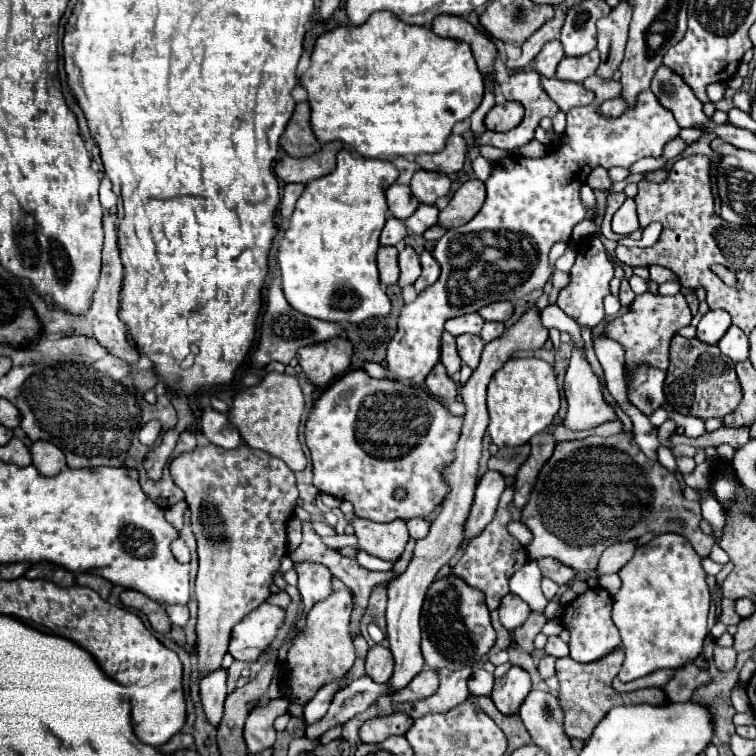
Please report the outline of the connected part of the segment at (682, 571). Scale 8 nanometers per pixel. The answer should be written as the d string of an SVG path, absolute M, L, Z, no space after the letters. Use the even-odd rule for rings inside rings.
M659 534L637 548L635 556L619 570L619 578L623 584L613 596L613 622L621 632L625 650L625 662L619 670L621 682L637 680L659 668L681 668L703 652L711 594L701 562L703 558L693 550L693 546L689 546L687 538L681 538L679 534Z

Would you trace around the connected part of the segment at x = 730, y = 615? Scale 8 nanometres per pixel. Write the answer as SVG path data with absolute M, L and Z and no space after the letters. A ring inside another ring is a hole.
M723 598L721 600L721 614L717 616L717 622L723 622L725 626L731 626L731 624L739 624L739 614L735 612L735 602L733 600L727 600Z

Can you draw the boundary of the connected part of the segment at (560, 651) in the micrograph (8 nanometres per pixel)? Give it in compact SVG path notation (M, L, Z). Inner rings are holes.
M551 636L547 640L545 652L551 654L551 656L555 656L555 658L563 658L563 656L569 656L569 646L559 636Z

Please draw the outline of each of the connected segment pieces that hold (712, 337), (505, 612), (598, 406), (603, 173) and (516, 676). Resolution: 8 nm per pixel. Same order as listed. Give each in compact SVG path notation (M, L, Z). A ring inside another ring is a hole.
M709 310L697 326L697 338L705 344L717 344L729 330L729 326L731 316L725 310Z
M507 594L507 596L501 600L499 620L501 620L501 624L503 624L507 630L515 630L517 626L521 626L521 624L527 620L529 614L531 614L529 604L523 602L519 596Z
M585 348L581 350L573 350L571 362L569 362L569 370L565 374L565 396L569 402L569 410L565 416L565 426L573 428L573 430L585 430L585 428L593 428L611 420L617 420L617 412L615 408L605 400L603 396L603 382L601 378L593 372L593 366L587 360Z
M595 168L591 174L589 174L589 178L587 178L587 184L591 186L591 188L609 188L609 176L607 176L607 170L605 168Z
M511 666L509 672L495 680L491 700L503 714L517 714L521 702L531 692L531 676L521 666Z

